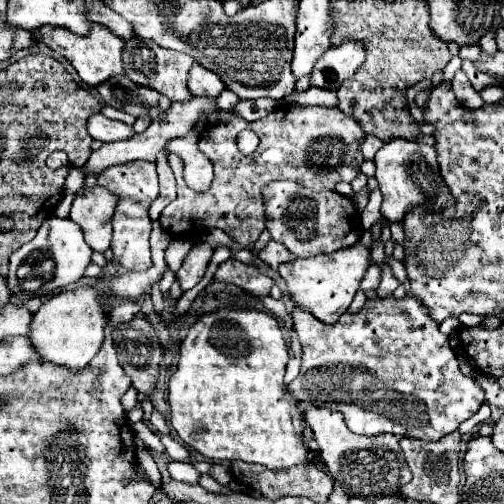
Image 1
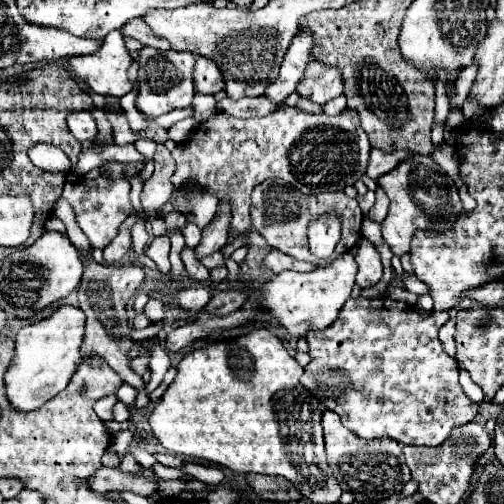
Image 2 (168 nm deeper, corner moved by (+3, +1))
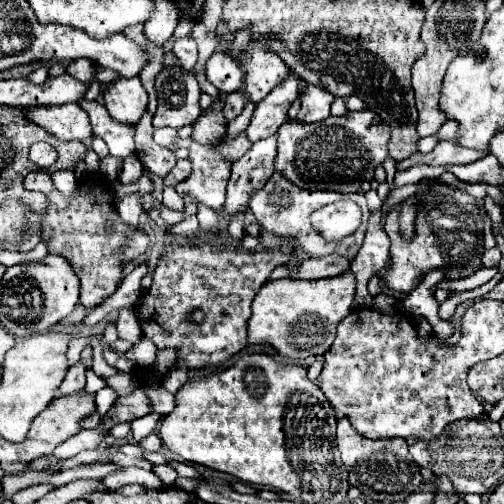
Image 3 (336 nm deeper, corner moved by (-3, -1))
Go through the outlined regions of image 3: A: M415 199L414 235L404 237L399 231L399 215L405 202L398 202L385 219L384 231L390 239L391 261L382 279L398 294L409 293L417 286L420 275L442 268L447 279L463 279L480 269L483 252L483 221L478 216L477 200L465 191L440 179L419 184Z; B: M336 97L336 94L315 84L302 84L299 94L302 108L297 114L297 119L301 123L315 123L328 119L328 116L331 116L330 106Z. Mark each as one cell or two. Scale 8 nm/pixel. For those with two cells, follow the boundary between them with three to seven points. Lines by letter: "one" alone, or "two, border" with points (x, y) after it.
A: one
B: one

